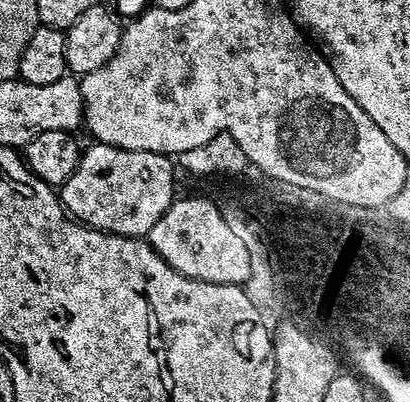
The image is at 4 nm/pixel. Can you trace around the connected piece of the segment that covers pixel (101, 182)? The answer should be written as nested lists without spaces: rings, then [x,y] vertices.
[[[91,142],[82,149],[77,170],[61,185],[63,207],[88,226],[143,238],[176,199],[175,172],[170,155]]]

